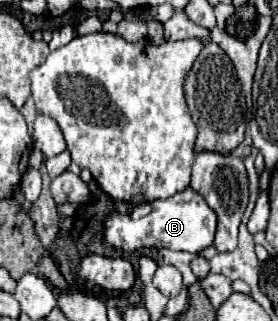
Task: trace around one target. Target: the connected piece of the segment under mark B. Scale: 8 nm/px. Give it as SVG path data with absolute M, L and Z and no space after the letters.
M185 188L183 192L167 198L167 200L155 200L153 204L147 204L147 208L137 206L131 214L117 214L111 212L101 230L101 240L107 246L113 246L117 250L133 252L137 248L169 248L169 250L185 250L199 254L207 246L213 244L217 228L217 216L207 206L203 196L199 196L195 190Z

